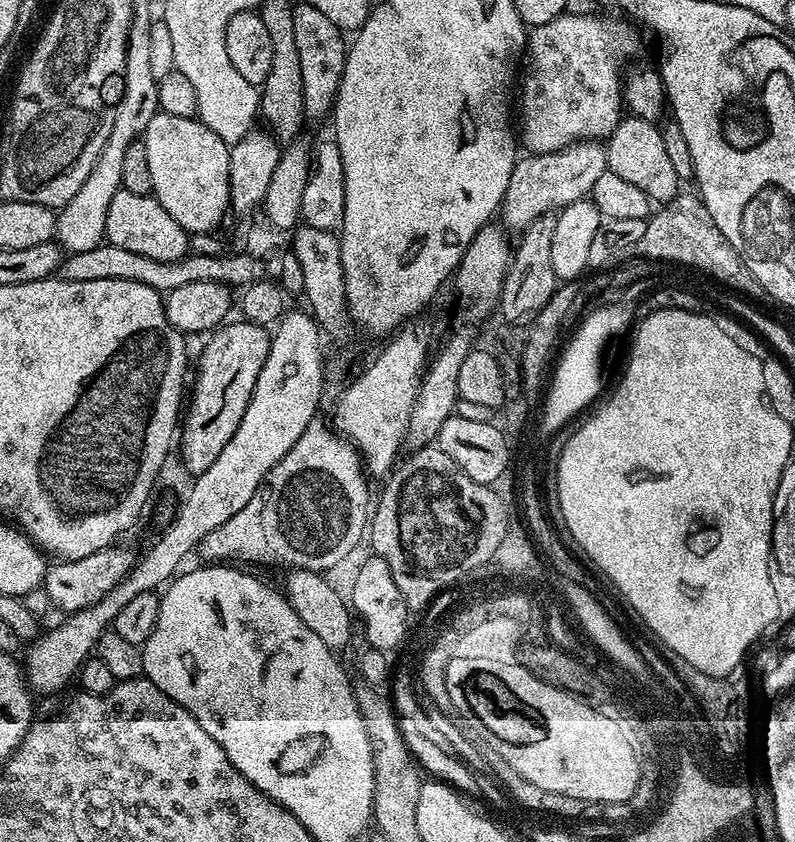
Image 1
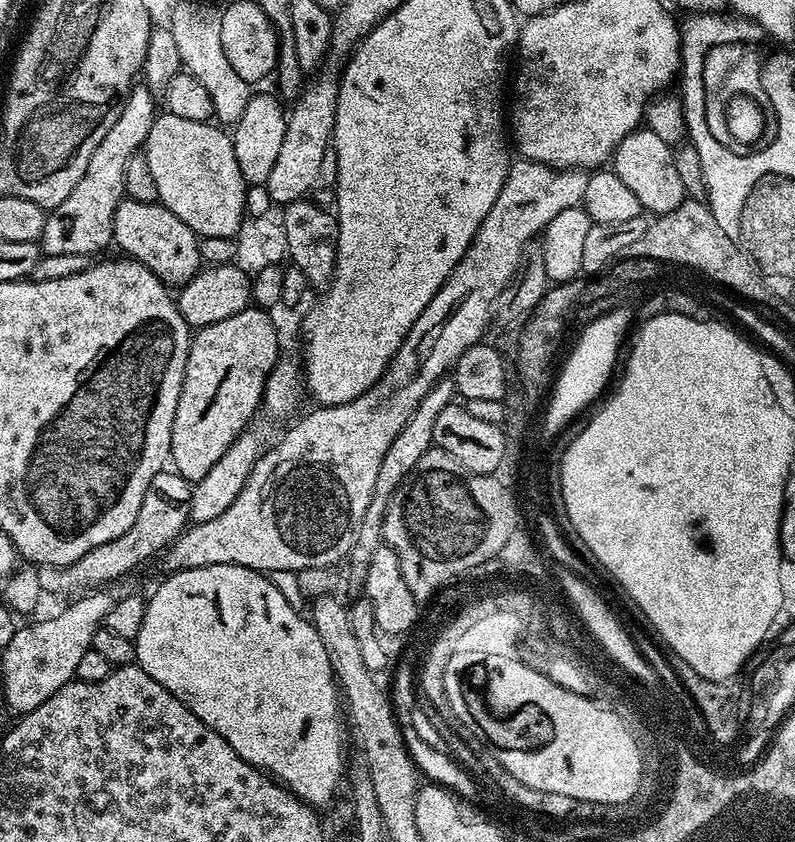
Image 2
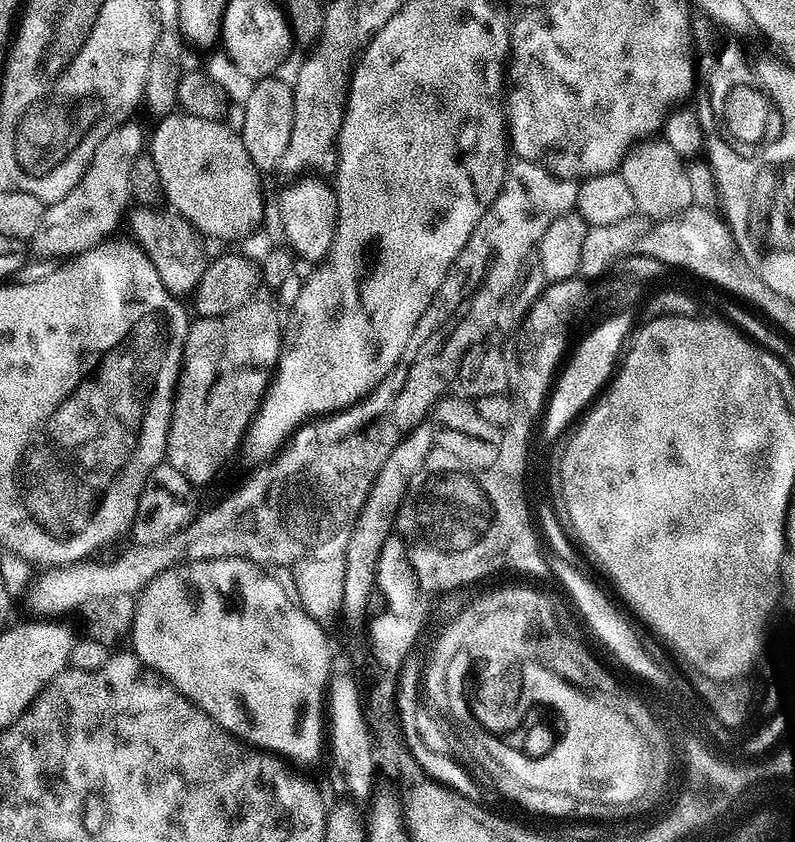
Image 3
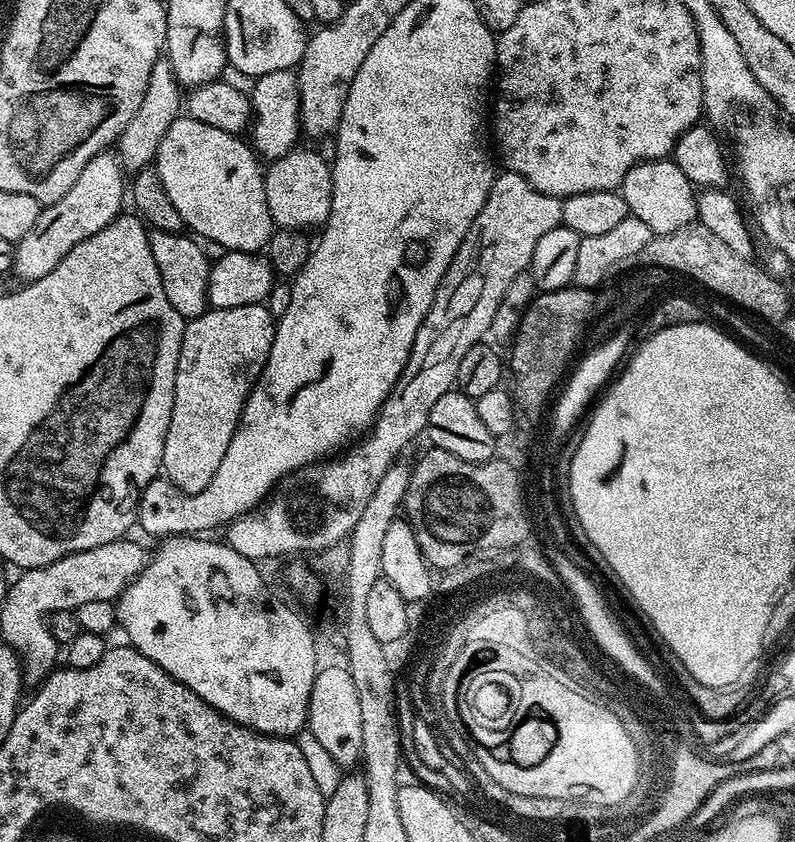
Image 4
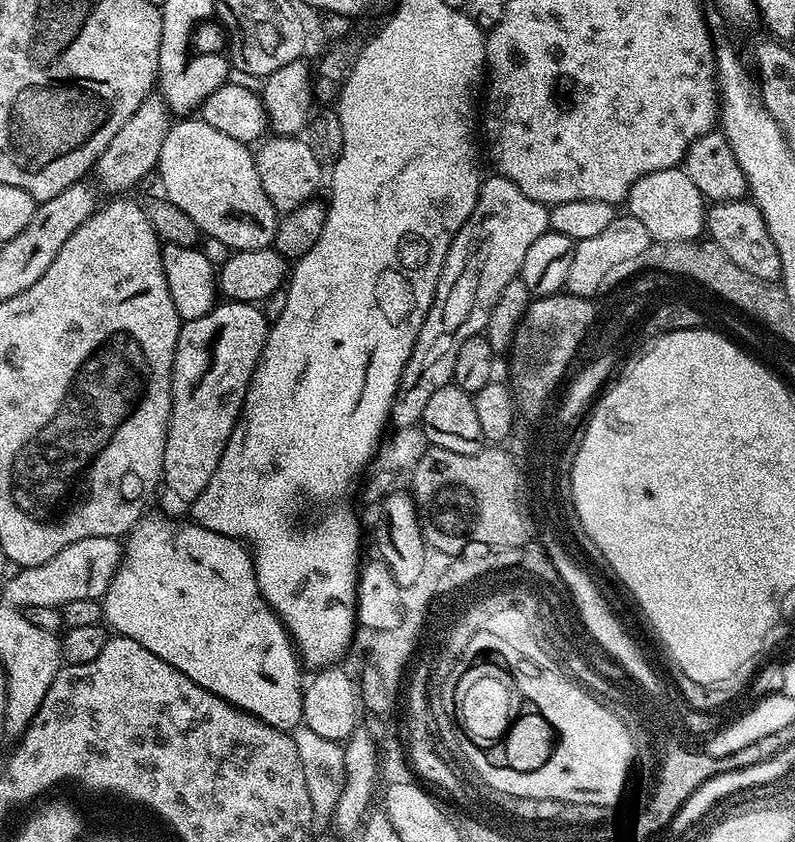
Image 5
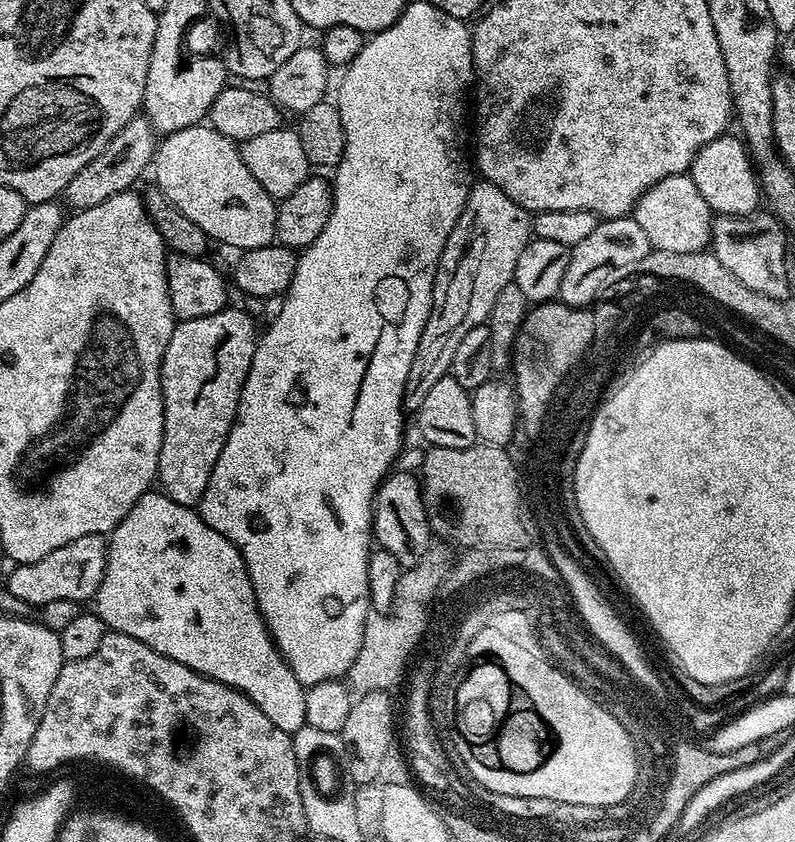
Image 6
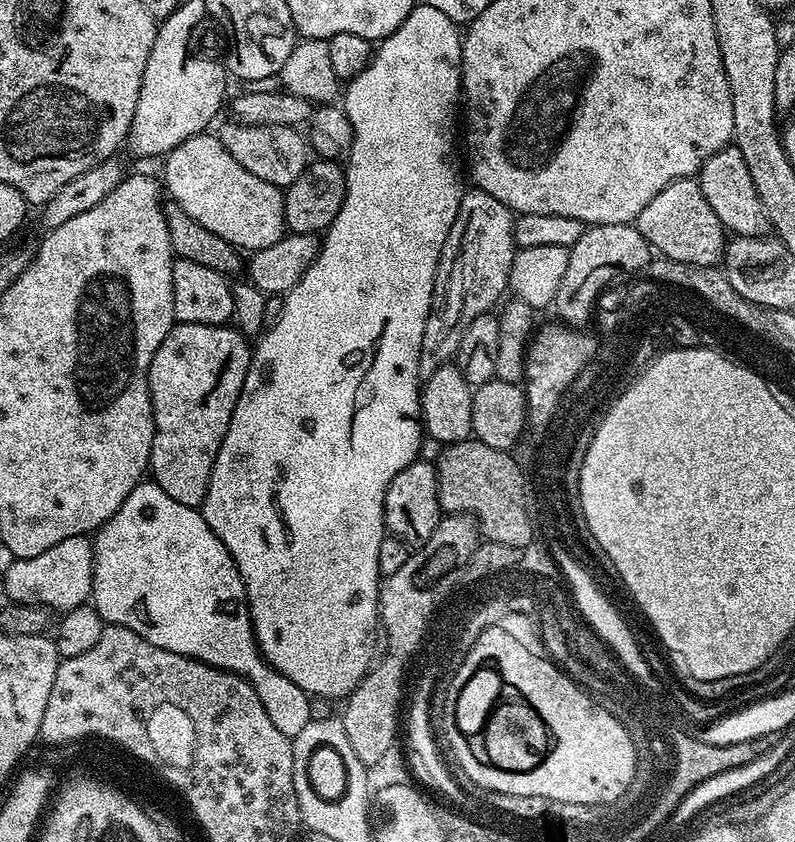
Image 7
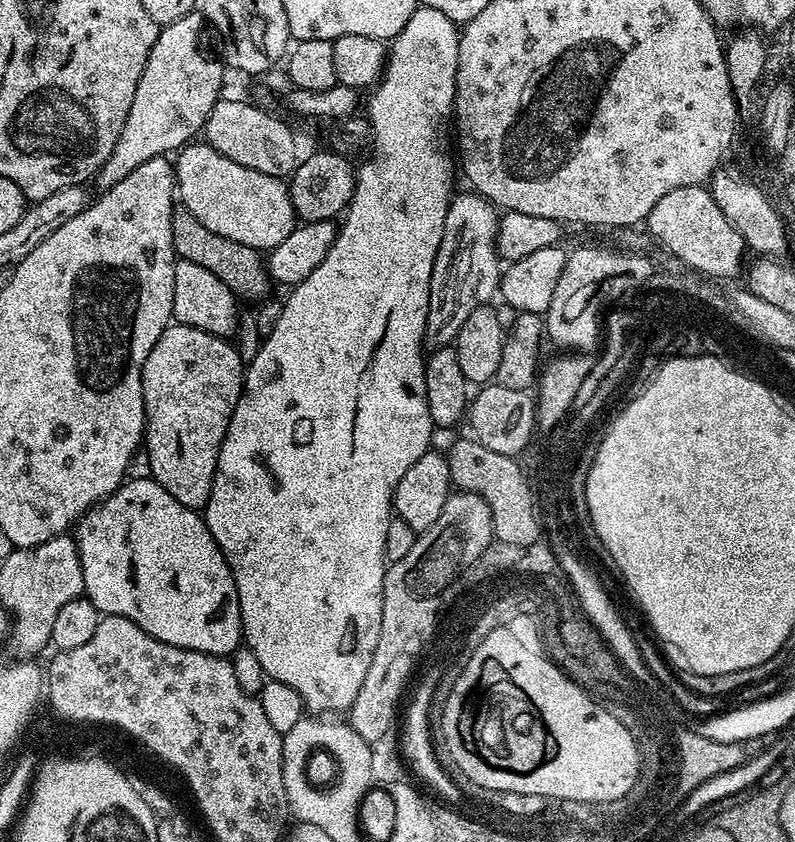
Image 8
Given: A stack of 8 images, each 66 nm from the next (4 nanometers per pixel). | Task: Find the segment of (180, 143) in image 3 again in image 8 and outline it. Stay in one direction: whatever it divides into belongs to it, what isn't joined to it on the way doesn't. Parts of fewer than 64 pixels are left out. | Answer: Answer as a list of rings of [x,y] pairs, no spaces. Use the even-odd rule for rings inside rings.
[[[207,142],[185,144],[175,157],[174,167],[179,203],[188,208],[190,214],[194,214],[194,218],[198,218],[202,226],[206,226],[206,230],[214,230],[214,234],[222,234],[222,238],[231,238],[233,242],[242,242],[242,246],[270,250],[278,246],[278,242],[283,242],[286,234],[296,229],[296,211],[290,202],[287,183],[281,177],[240,166],[230,158],[224,157]]]

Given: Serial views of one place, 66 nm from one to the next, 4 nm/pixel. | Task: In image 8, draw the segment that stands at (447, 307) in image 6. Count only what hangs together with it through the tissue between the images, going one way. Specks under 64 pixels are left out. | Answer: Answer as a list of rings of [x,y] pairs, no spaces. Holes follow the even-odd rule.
[[[467,191],[461,196],[460,193],[453,195],[448,205],[442,242],[430,278],[430,306],[424,338],[432,346],[451,345],[470,310],[489,303],[500,286],[502,261],[496,250],[497,205],[475,191]]]

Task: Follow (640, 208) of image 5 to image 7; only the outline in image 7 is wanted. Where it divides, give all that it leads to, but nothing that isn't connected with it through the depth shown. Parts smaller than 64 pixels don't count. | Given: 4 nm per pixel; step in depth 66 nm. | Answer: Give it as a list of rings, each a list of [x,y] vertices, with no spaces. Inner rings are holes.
[[[695,179],[670,182],[666,190],[654,194],[654,198],[646,202],[642,214],[638,214],[634,223],[642,238],[646,238],[661,257],[680,260],[684,264],[697,264],[703,268],[719,265],[724,259],[725,226],[714,214],[710,203],[706,202]]]

